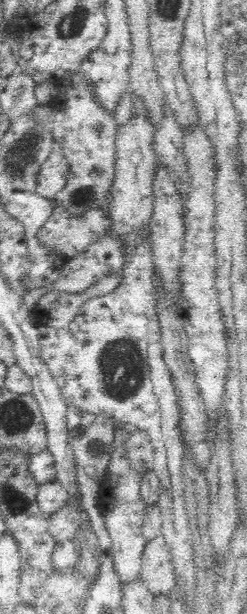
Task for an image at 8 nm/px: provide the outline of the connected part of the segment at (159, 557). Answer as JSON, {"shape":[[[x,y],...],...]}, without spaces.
{"shape":[[[163,535],[154,536],[146,542],[141,559],[141,579],[154,595],[168,595],[176,585],[172,565],[172,555]]]}

